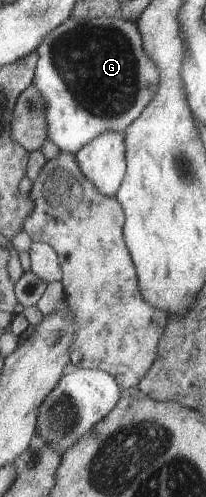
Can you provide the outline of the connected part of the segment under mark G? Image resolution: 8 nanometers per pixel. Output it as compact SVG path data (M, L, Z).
M71 17L40 44L34 86L48 102L49 139L61 152L76 154L104 132L125 132L158 92L160 68L144 50L136 21Z

